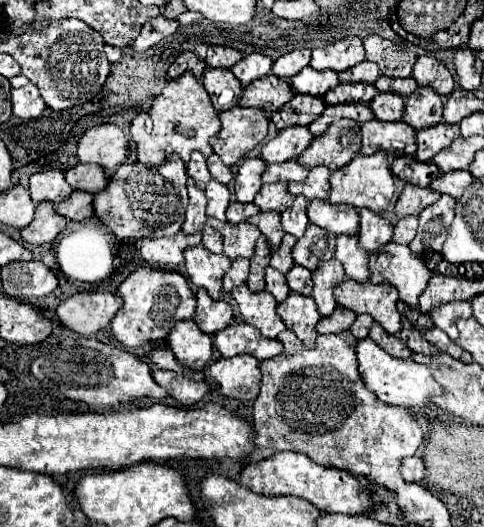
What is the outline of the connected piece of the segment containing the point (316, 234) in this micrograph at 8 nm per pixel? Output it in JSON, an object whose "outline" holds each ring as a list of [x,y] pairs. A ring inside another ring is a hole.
{"outline":[[[309,223],[305,235],[297,239],[293,247],[293,259],[297,265],[305,265],[307,269],[315,271],[319,261],[333,259],[335,241],[337,237],[333,237],[333,233],[325,233],[319,225]]]}

